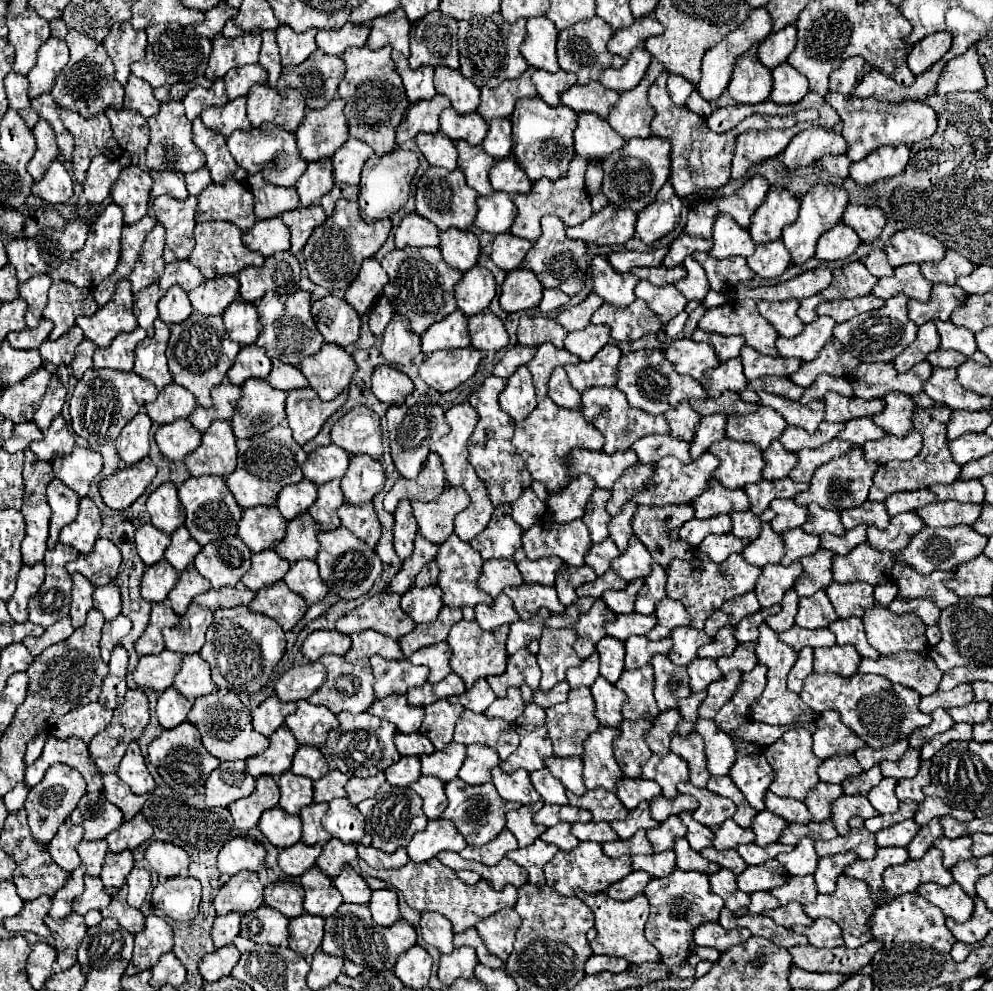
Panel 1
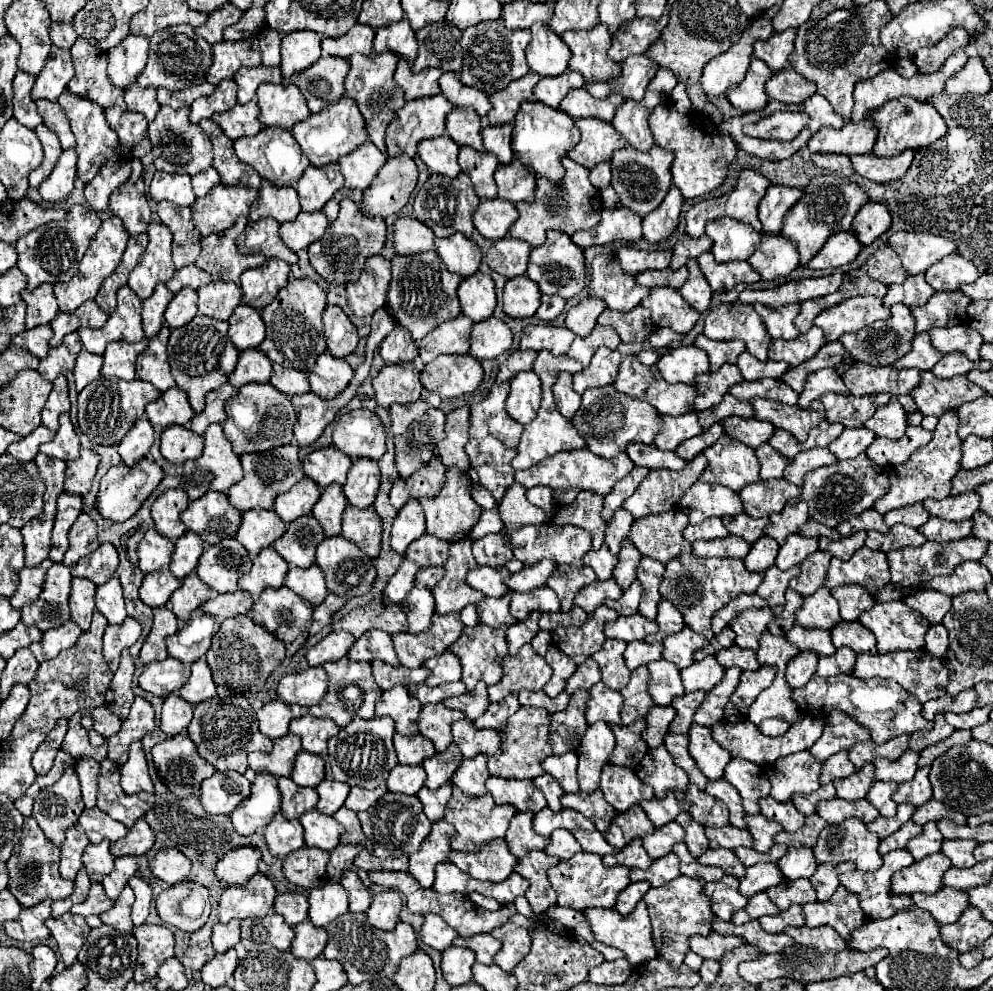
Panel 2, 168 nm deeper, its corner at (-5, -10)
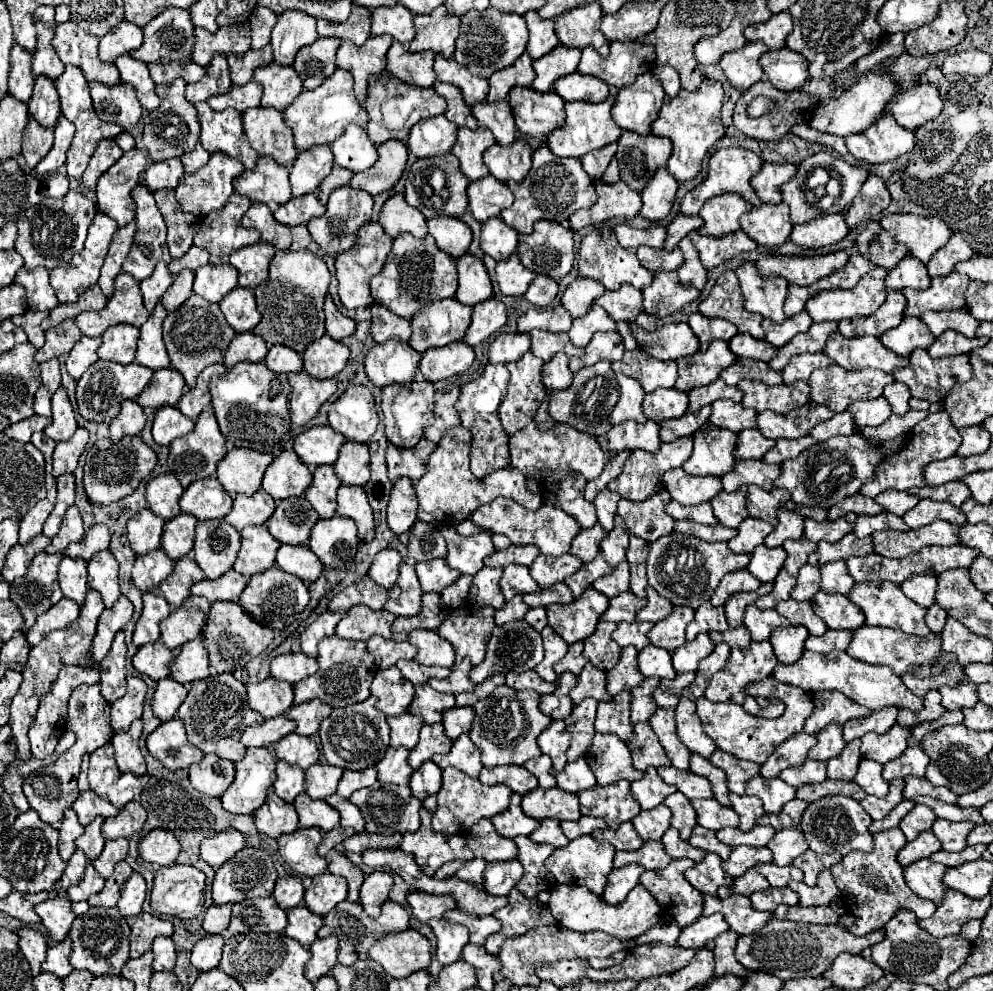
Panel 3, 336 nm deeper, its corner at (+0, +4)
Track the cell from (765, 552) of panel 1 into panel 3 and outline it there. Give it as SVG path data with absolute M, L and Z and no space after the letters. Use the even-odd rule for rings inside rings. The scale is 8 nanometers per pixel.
M747 518L739 524L737 528L737 536L733 540L727 542L729 550L735 552L735 554L751 554L755 546L763 544L765 536L773 530L771 524L767 524L765 520L759 520L759 518Z

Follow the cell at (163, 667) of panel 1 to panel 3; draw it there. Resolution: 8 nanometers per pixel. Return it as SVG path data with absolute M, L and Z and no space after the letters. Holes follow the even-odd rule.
M161 640L153 644L145 644L133 656L133 666L147 674L151 680L161 680L169 676L169 666L177 658L179 648L167 648Z

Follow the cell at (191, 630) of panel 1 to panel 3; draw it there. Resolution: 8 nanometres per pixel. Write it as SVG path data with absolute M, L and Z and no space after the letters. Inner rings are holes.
M187 596L185 602L175 608L163 622L161 622L161 640L169 648L179 648L181 644L195 640L207 620L211 602L201 596Z

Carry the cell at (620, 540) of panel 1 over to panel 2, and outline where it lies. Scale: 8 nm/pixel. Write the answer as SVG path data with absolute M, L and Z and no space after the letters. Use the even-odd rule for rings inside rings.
M618 510L618 514L614 514L612 522L608 522L604 540L606 540L606 544L610 546L610 552L612 552L614 556L618 556L620 544L622 544L622 540L628 536L632 522L634 522L634 518L630 516L628 510Z

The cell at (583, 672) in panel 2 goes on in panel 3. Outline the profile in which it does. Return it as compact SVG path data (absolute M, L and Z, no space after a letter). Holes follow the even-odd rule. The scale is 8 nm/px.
M577 642L577 644L571 644L567 654L555 664L555 672L557 674L563 674L563 672L573 672L573 674L579 674L581 668L587 664L589 660L583 656L583 642Z

